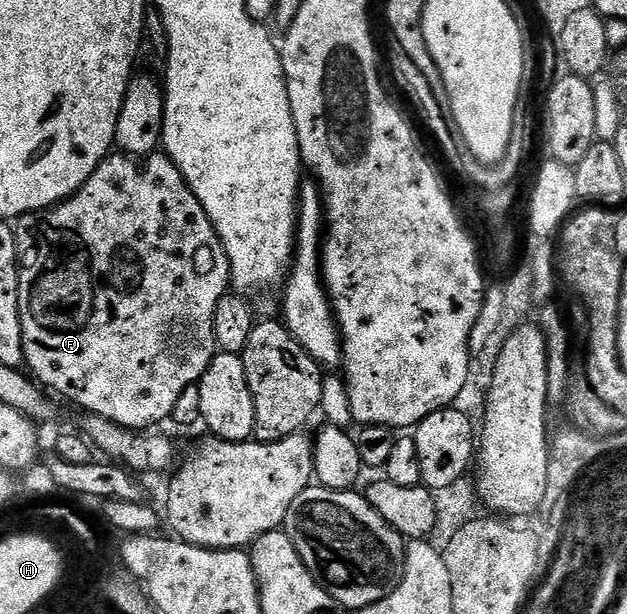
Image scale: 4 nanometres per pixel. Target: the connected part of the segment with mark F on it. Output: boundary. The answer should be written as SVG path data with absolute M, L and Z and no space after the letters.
M111 153L103 159L102 164L98 166L92 173L92 177L88 177L88 181L83 185L75 195L57 203L55 207L48 207L45 211L33 211L31 215L19 215L16 220L16 238L18 240L18 312L20 313L20 321L22 322L22 336L24 337L24 353L26 354L25 366L28 368L29 374L43 388L49 389L51 392L59 391L66 399L71 399L78 407L83 407L83 412L91 415L99 415L108 421L112 421L121 427L128 427L131 431L142 431L143 429L154 429L157 423L167 422L170 419L172 409L176 409L176 401L180 397L180 393L184 393L184 389L193 387L202 382L202 374L208 369L208 365L213 361L216 354L216 344L214 342L214 318L216 317L216 305L223 297L228 294L228 288L231 286L230 281L230 262L224 253L222 243L218 240L218 234L214 232L214 227L208 221L208 217L204 213L204 209L200 205L200 201L196 201L196 197L192 193L192 189L184 181L184 177L180 173L180 169L165 153L155 153L142 158L125 153Z

